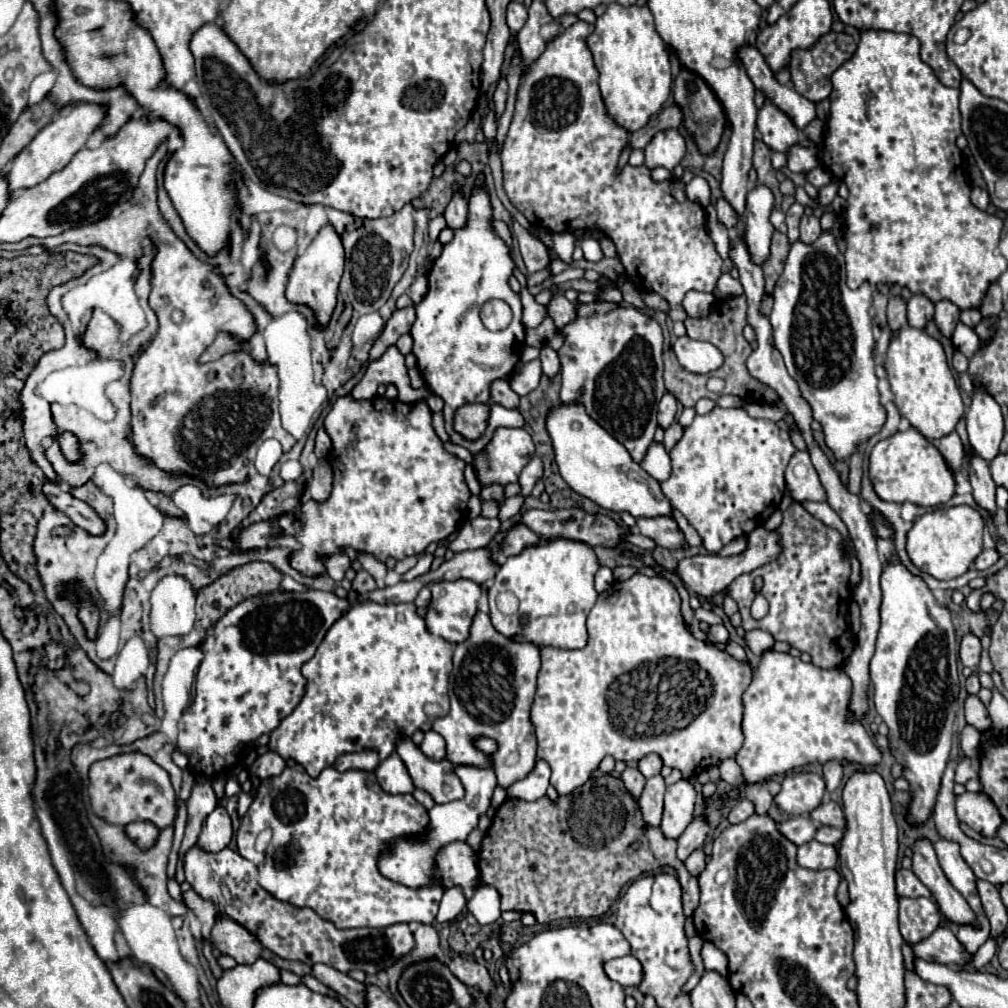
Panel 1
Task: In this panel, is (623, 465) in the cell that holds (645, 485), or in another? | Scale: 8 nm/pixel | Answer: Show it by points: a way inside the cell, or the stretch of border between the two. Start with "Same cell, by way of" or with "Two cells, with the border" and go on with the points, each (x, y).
Same cell, by way of (635, 475)

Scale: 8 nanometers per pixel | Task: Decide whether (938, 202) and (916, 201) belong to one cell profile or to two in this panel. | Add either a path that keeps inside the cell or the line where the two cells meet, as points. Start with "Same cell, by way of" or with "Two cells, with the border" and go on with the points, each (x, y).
Same cell, by way of (927, 197)

